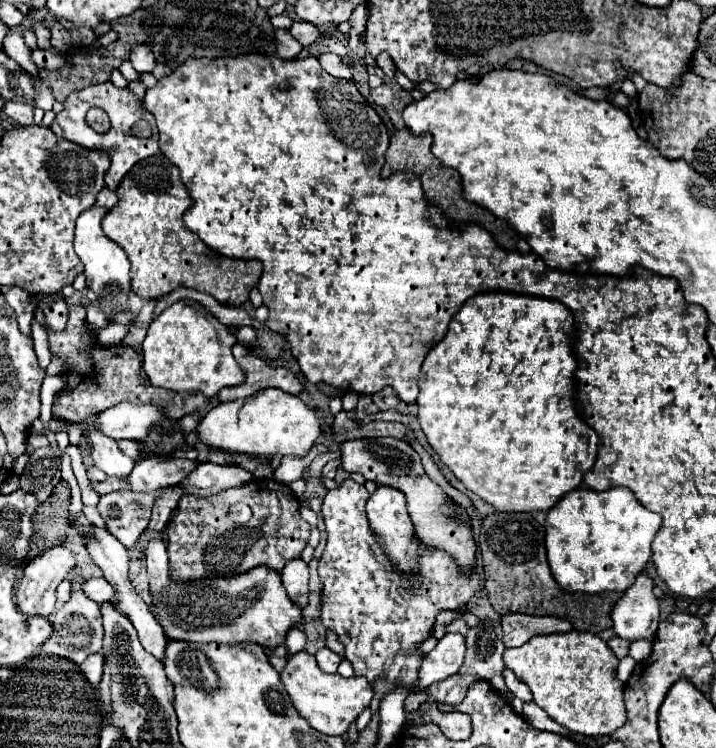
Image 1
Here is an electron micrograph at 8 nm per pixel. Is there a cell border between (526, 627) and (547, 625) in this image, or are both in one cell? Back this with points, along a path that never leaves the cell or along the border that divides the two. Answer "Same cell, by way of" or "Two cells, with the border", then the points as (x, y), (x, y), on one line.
Same cell, by way of (536, 625)

